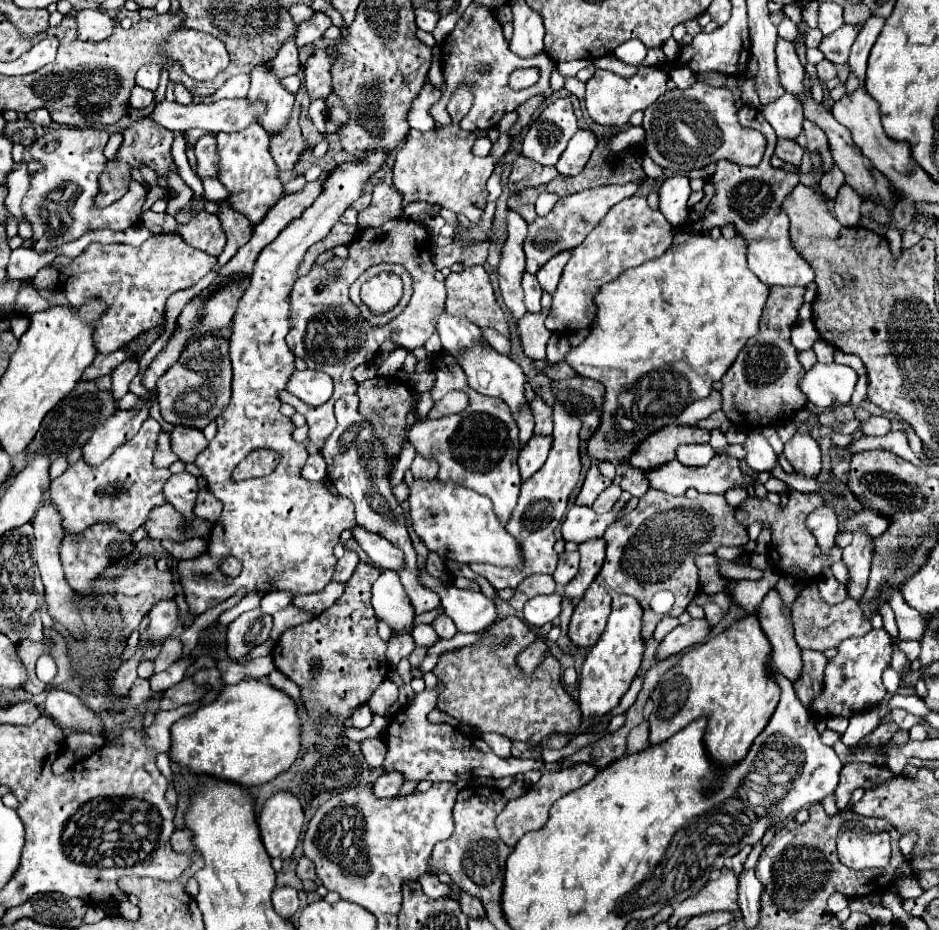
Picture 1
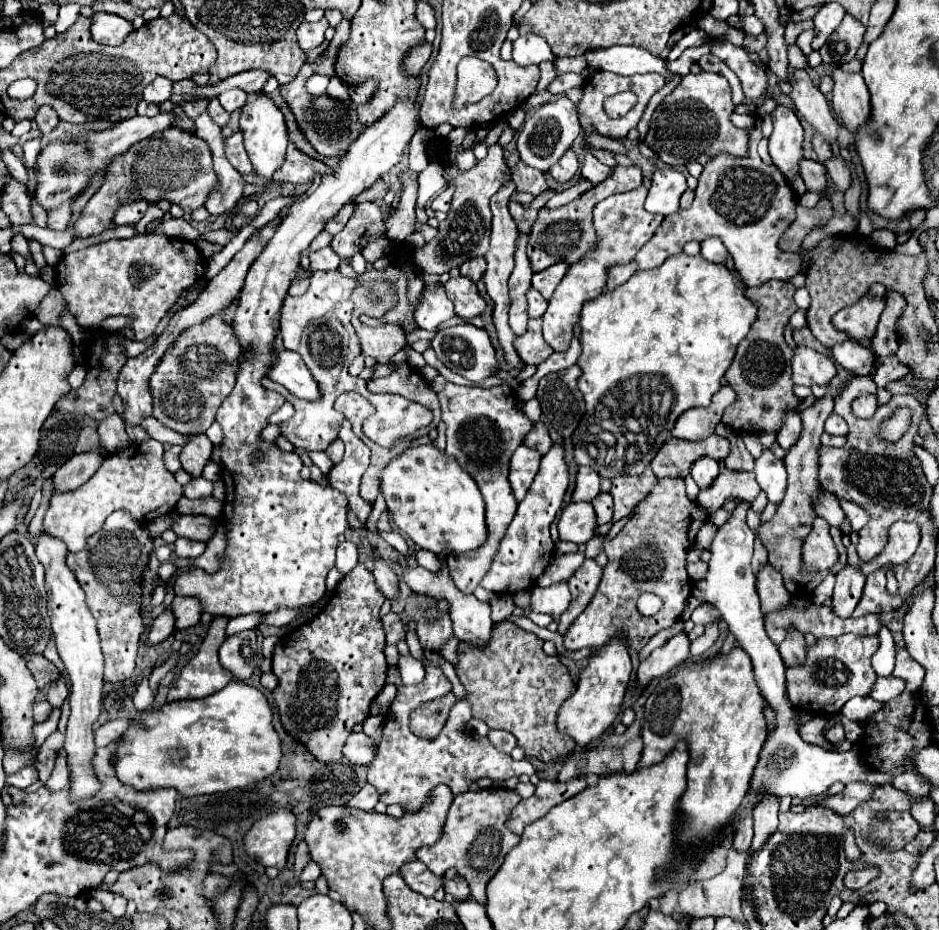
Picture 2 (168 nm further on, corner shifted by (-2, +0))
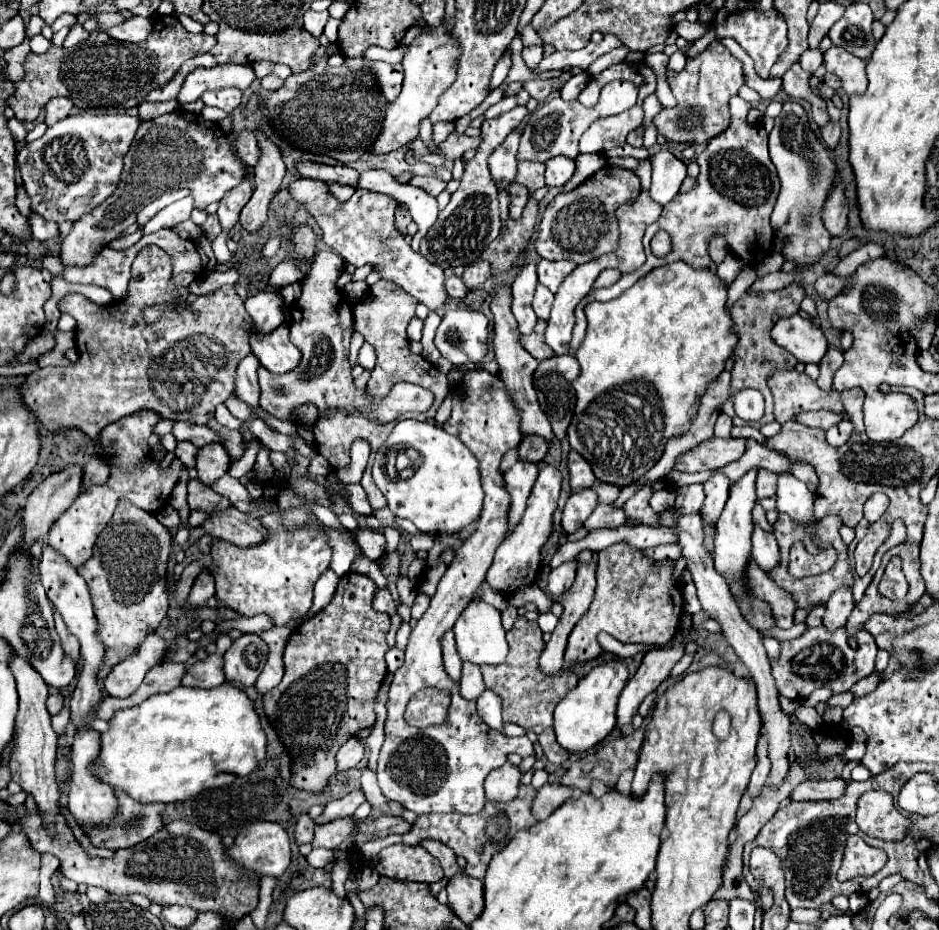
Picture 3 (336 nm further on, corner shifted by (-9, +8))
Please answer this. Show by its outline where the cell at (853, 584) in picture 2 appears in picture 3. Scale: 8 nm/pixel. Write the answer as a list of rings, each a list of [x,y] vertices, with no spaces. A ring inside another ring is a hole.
[[[843,587],[843,589],[835,591],[831,595],[831,599],[827,601],[825,615],[823,615],[823,625],[829,631],[835,631],[835,629],[839,629],[839,627],[845,625],[847,617],[851,615],[851,611],[853,611],[853,595],[851,595],[851,589],[849,587]]]

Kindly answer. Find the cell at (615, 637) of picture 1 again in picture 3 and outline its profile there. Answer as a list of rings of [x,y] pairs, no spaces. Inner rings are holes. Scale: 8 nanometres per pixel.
[[[609,661],[595,667],[587,677],[583,677],[573,691],[555,707],[555,735],[557,743],[571,751],[583,753],[601,743],[615,729],[615,709],[617,699],[627,683],[627,665],[621,661]]]

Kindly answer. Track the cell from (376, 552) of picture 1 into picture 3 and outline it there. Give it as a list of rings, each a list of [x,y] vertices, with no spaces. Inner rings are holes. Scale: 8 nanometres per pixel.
[[[471,601],[471,605],[467,605],[455,621],[453,633],[461,661],[469,661],[475,665],[501,665],[507,657],[507,641],[505,629],[501,625],[501,615],[495,607],[487,605],[485,601]]]

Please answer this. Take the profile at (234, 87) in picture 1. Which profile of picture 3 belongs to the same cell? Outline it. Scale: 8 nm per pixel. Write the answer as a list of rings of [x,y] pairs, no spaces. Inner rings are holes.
[[[225,87],[225,89],[213,89],[201,95],[201,101],[211,107],[219,107],[227,113],[231,113],[235,107],[241,103],[241,91],[235,87]]]

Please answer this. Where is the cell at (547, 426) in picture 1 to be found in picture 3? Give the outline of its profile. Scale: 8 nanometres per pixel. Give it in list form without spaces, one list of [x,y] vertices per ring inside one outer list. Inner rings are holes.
[[[525,437],[519,443],[519,459],[541,463],[547,455],[547,441],[541,437]]]

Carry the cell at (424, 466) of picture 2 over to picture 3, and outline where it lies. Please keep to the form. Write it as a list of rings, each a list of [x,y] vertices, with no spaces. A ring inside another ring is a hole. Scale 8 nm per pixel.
[[[405,419],[395,425],[393,433],[375,455],[373,481],[385,495],[387,507],[393,515],[413,521],[415,527],[425,533],[453,535],[471,525],[483,509],[485,493],[479,481],[477,459],[461,443],[461,439],[427,421]],[[391,447],[413,447],[421,455],[421,465],[409,479],[401,479],[395,471],[393,461],[397,451],[391,451]]]

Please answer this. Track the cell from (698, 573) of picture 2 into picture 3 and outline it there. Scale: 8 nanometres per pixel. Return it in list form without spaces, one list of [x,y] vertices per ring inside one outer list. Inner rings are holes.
[[[676,544],[660,545],[653,548],[642,549],[643,554],[655,560],[671,559],[677,561],[681,558],[681,547]]]

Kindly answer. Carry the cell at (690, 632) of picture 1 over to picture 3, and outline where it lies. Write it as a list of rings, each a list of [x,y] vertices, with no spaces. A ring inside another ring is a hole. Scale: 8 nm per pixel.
[[[673,647],[673,649],[655,649],[645,653],[641,667],[637,673],[629,679],[625,685],[619,705],[617,705],[617,727],[623,729],[631,725],[633,715],[637,713],[639,705],[643,699],[653,693],[671,673],[673,665],[683,657],[683,647]]]

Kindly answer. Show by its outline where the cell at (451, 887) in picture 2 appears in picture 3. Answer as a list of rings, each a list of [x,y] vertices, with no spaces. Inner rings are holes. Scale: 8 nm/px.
[[[429,839],[429,841],[421,841],[421,847],[425,847],[433,857],[437,857],[441,861],[441,867],[445,871],[445,879],[449,879],[461,871],[461,867],[457,865],[457,855],[445,843]]]

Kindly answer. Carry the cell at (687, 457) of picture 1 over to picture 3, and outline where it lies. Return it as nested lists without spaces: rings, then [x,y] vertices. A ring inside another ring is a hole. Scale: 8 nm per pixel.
[[[721,473],[713,475],[705,483],[705,501],[703,501],[701,511],[699,511],[701,519],[707,525],[715,527],[715,523],[717,523],[721,511],[723,511],[723,505],[727,501],[727,497],[729,497],[729,479],[725,475],[721,475]]]

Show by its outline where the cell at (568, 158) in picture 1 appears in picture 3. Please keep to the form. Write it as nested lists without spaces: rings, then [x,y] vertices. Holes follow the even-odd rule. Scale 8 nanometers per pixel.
[[[553,157],[545,163],[545,185],[547,187],[563,187],[573,171],[575,171],[575,161],[569,159],[569,157]]]

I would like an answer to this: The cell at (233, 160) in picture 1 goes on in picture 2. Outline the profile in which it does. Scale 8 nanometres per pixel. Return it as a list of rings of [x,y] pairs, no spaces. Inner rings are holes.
[[[242,131],[234,133],[232,137],[228,137],[224,141],[224,149],[226,149],[226,159],[234,165],[234,169],[242,175],[250,175],[254,173],[254,167],[250,165],[250,157],[244,149],[244,141],[242,141]]]

